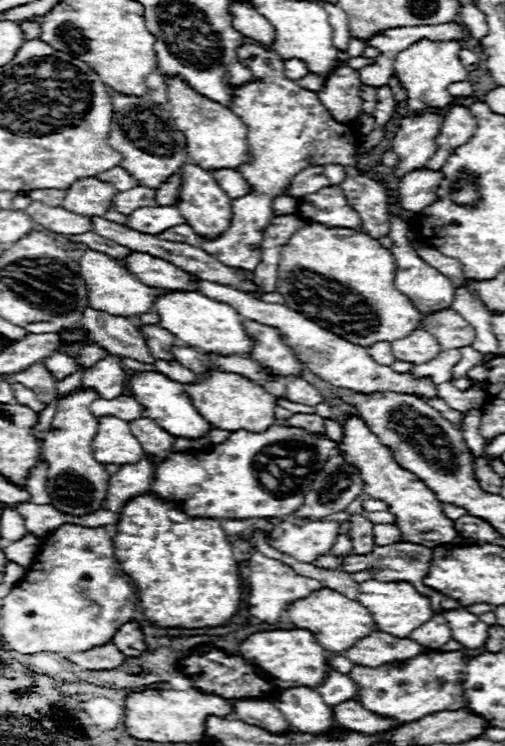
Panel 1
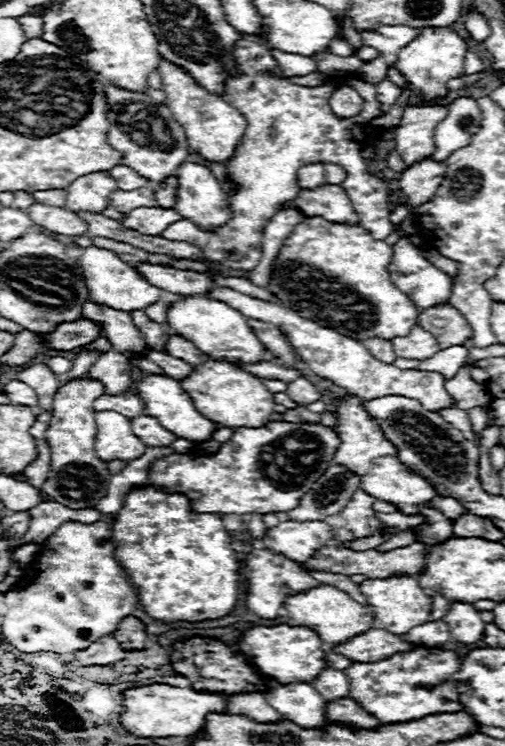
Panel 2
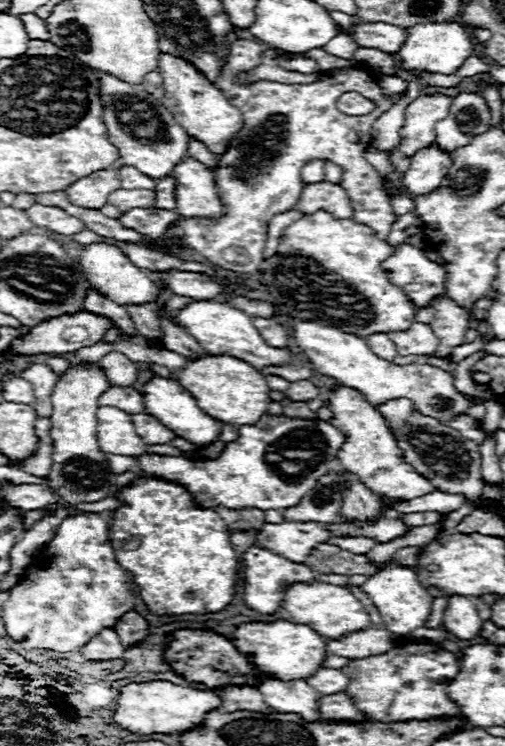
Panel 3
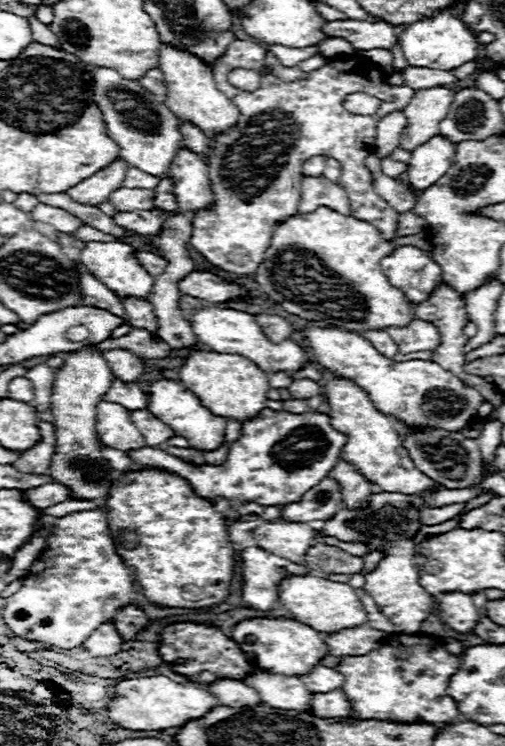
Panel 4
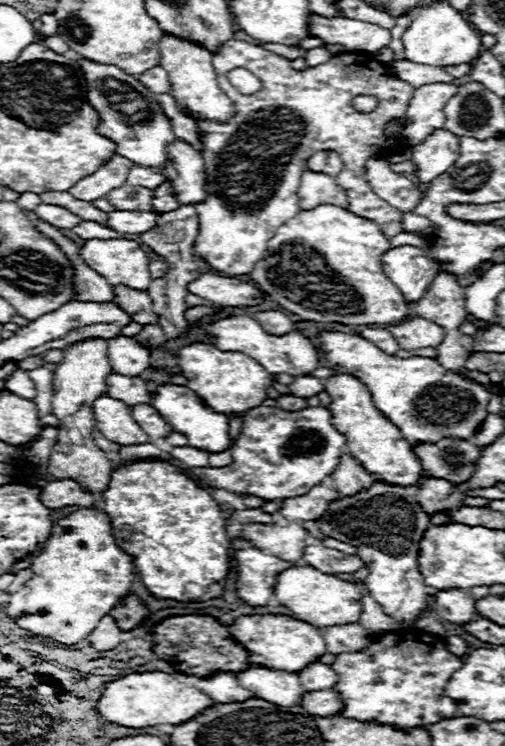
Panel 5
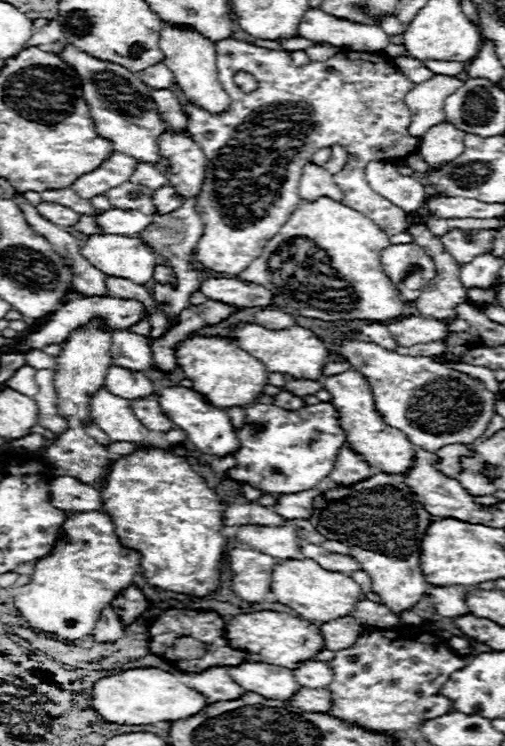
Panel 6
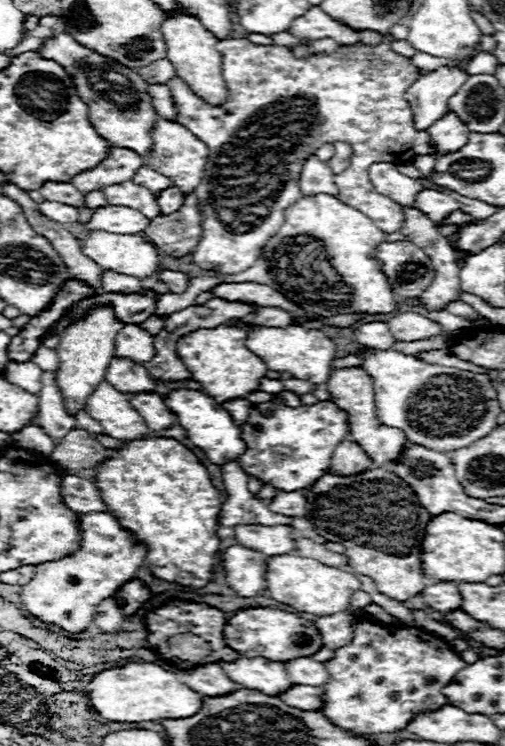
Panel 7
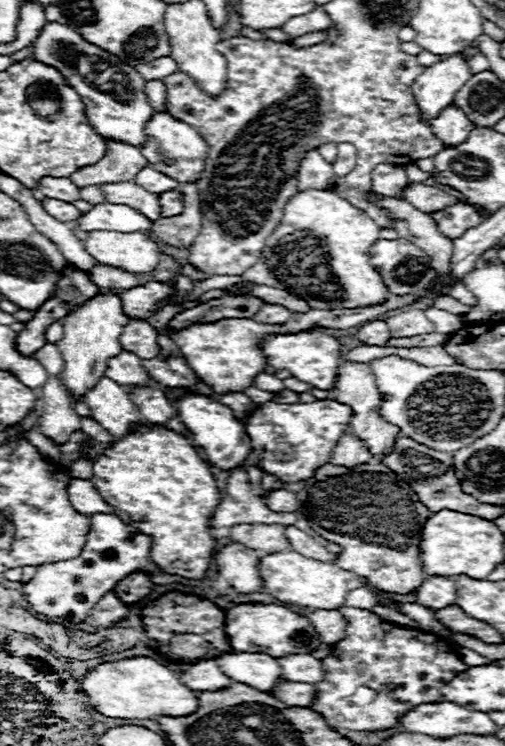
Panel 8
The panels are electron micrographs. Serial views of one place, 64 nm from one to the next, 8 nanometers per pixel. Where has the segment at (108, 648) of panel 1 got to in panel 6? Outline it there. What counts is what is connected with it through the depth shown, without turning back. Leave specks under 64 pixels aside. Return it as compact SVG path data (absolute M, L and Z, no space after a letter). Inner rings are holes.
M106 606L94 628L96 642L114 642L122 636L124 636L124 626L122 626L120 618L114 614L114 610L110 606Z

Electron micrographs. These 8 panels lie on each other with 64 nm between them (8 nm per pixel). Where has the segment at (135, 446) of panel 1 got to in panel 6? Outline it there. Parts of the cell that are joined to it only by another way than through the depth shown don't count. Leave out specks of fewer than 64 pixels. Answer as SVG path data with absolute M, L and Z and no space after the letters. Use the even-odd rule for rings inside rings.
M100 388L90 398L90 418L114 442L146 442L148 428L136 418L128 400L112 394L108 388Z

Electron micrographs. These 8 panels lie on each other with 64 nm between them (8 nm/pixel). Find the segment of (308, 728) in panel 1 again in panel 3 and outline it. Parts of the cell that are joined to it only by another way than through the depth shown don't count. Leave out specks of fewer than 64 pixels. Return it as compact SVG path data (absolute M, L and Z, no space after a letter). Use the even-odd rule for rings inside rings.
M268 676L258 684L258 690L262 692L266 704L276 712L294 712L304 720L322 720L316 706L320 694L304 680L280 680Z

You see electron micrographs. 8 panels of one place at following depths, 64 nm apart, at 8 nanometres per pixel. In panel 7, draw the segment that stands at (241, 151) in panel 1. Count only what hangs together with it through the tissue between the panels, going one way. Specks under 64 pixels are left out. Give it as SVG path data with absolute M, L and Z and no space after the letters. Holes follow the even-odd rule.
M172 12L166 14L166 20L162 24L162 34L166 36L168 44L168 58L176 68L176 74L182 76L198 92L198 96L204 96L204 100L210 100L210 104L222 104L226 100L226 82L222 80L222 56L216 52L218 38L204 28L204 24L186 12Z

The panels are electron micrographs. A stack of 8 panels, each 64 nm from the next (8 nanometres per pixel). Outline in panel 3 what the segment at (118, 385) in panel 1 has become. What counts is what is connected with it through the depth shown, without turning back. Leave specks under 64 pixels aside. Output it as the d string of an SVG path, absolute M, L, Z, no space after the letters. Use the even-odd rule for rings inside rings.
M108 352L102 360L102 370L106 370L106 378L110 384L134 384L138 380L138 364L132 362L122 352Z

